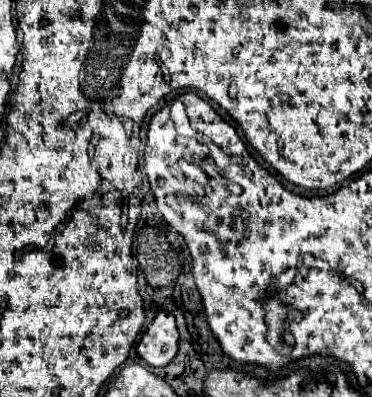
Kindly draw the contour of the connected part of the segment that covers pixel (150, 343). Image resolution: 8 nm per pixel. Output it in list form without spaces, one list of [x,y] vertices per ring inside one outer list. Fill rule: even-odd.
[[[158,312],[136,346],[138,356],[154,368],[168,366],[178,352],[178,328],[170,312]]]

